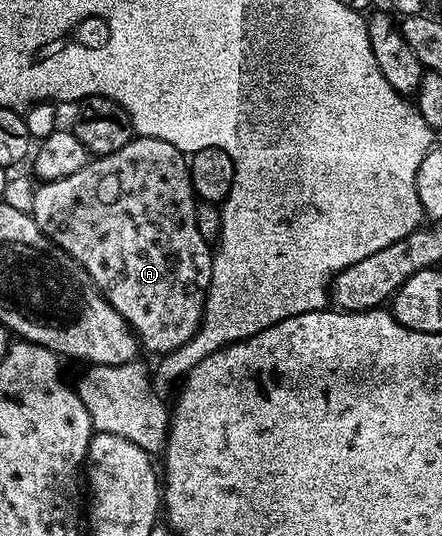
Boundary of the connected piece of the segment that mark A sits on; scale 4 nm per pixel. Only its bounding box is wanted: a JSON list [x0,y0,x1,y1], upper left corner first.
[31,137,214,357]

